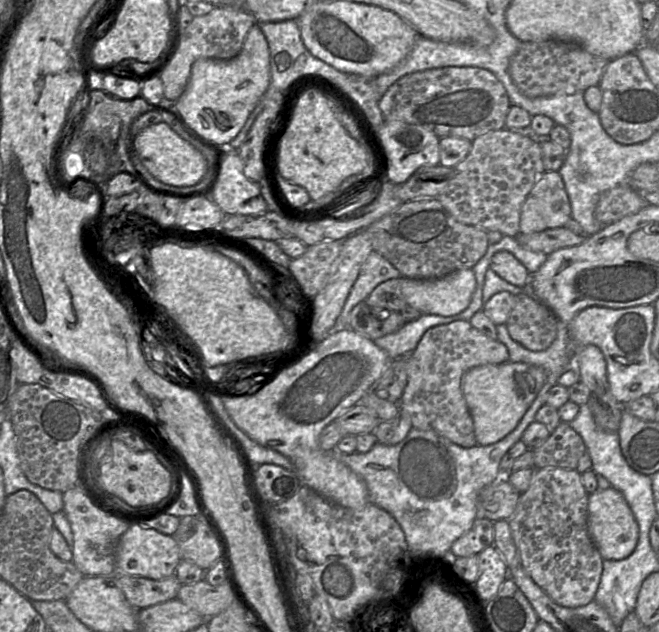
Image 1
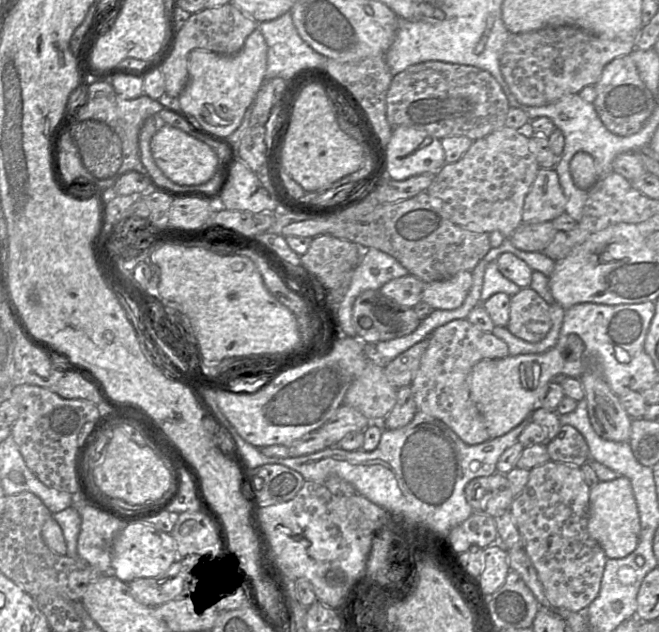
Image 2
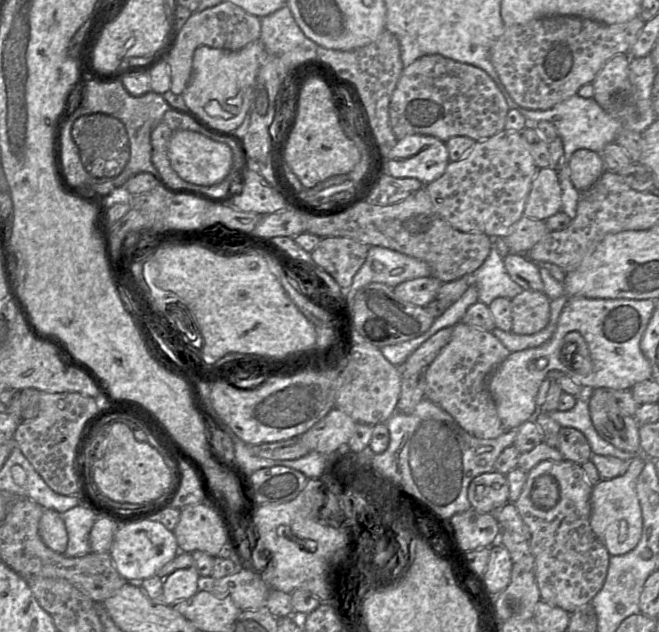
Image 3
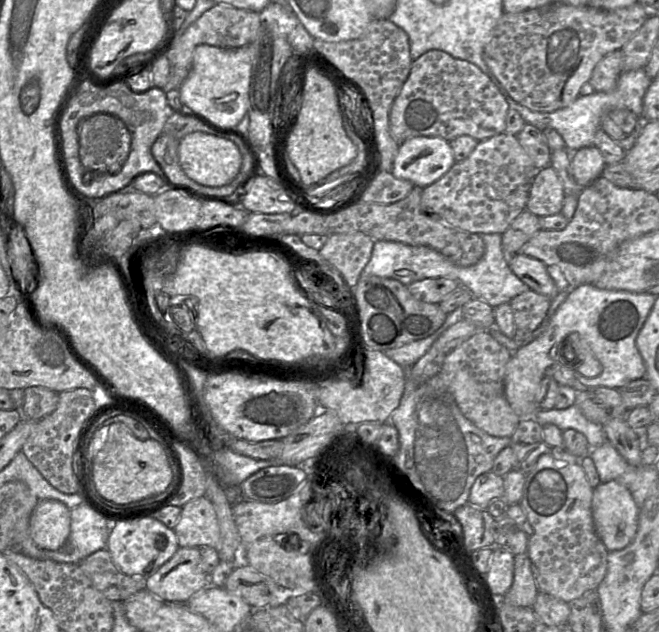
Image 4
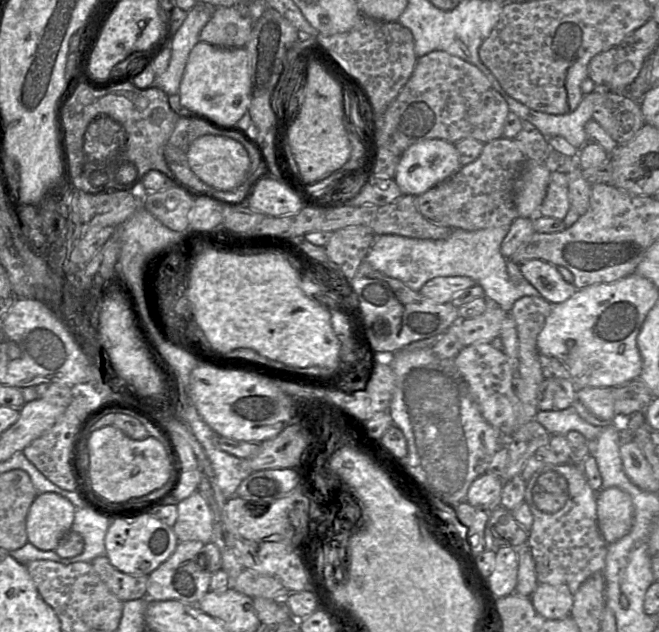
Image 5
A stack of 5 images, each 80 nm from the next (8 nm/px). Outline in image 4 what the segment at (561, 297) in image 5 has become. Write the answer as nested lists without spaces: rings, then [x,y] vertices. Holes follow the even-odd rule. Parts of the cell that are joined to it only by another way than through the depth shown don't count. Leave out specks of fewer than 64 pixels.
[[[517,253],[508,264],[512,272],[530,290],[554,298],[559,290],[547,271],[547,266],[539,259]]]

